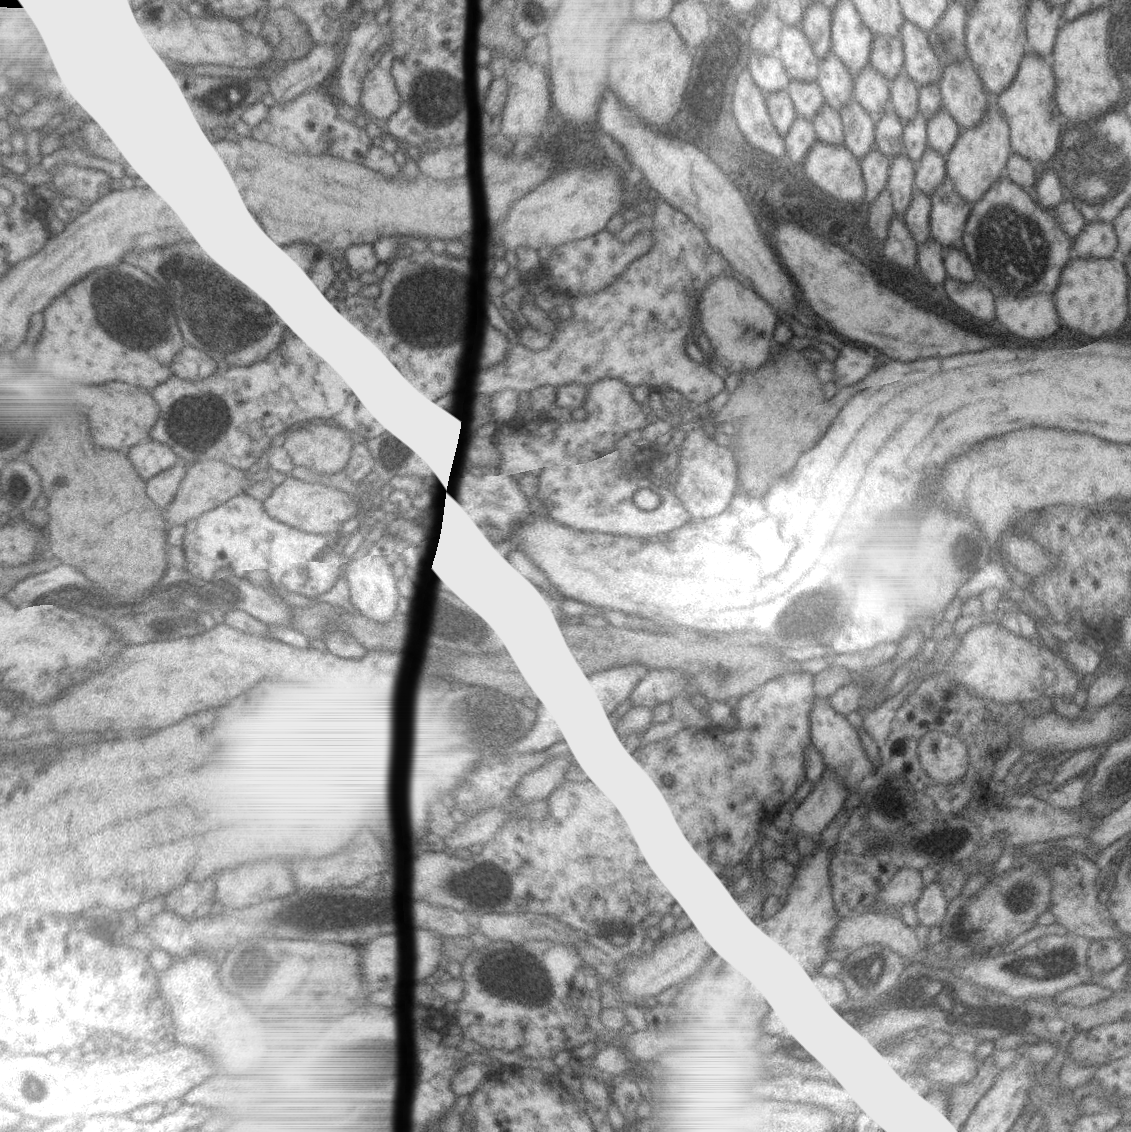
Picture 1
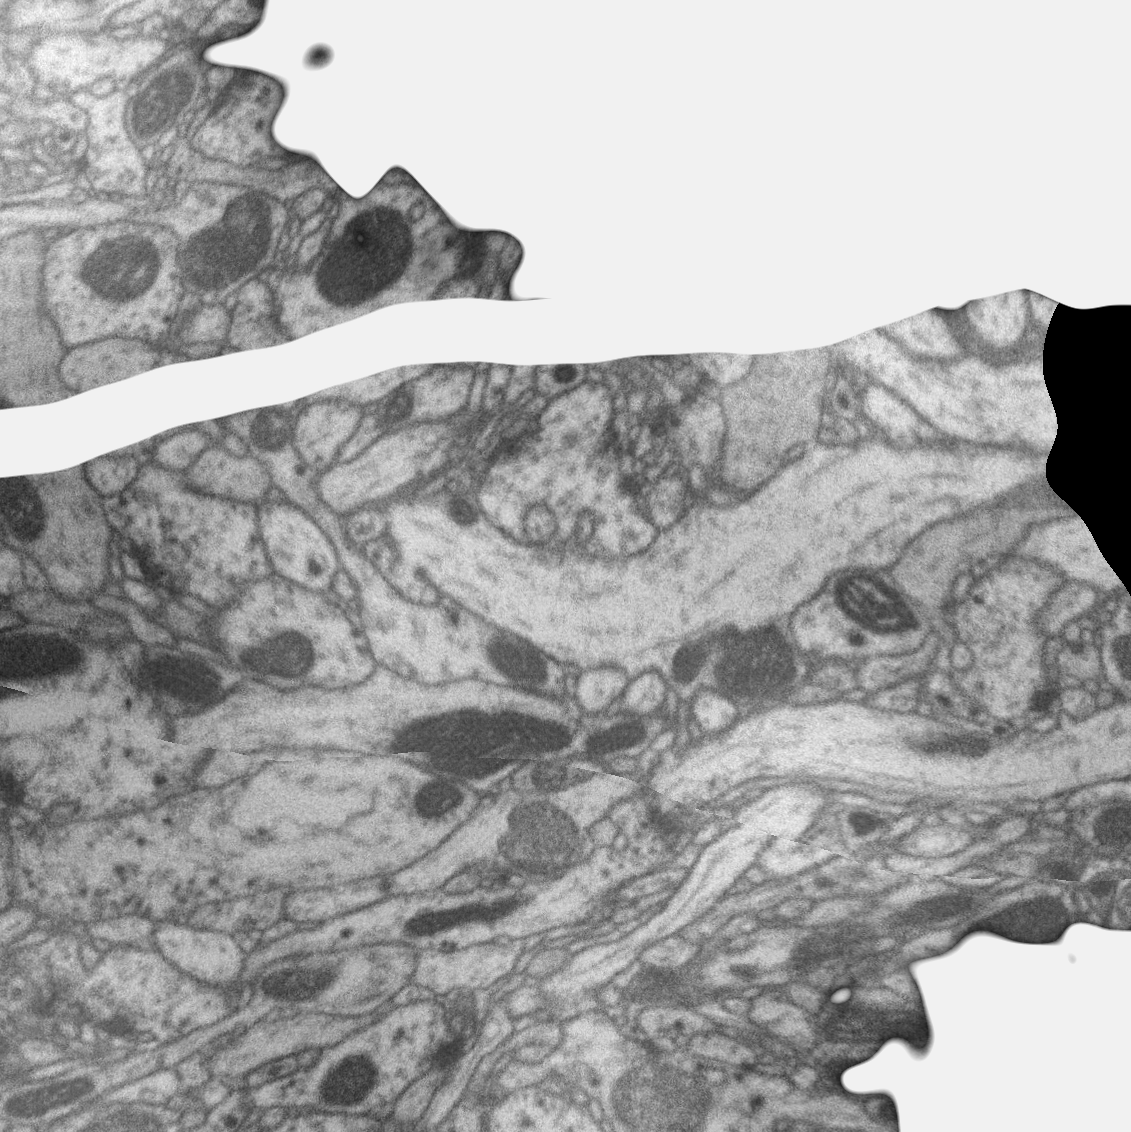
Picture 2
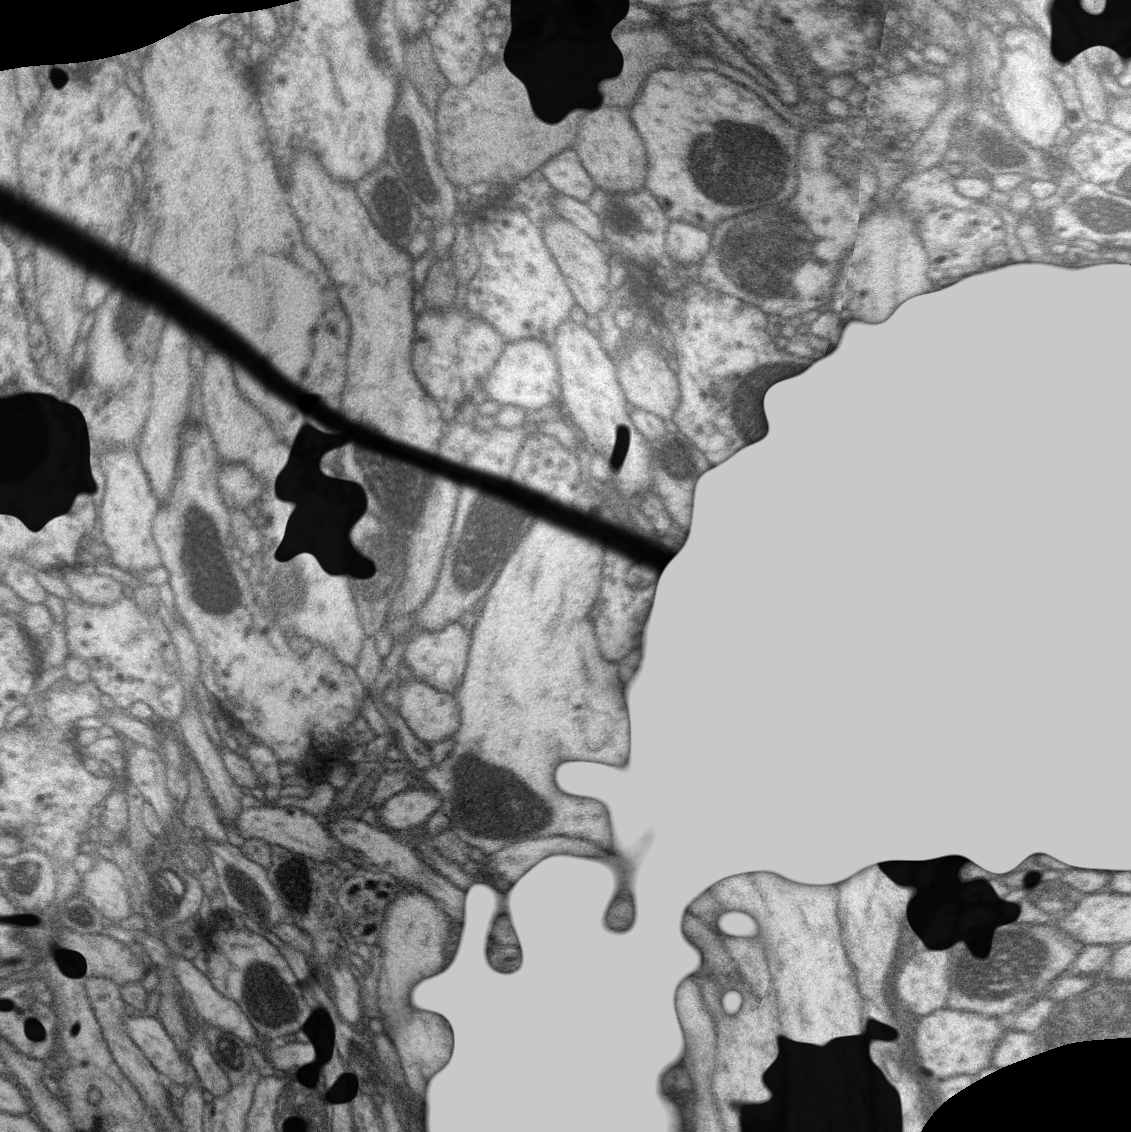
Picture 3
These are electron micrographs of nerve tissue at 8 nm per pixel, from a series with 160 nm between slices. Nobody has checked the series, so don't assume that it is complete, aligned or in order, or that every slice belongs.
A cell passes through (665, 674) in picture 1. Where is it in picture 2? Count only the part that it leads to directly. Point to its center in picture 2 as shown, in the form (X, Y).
(645, 696)

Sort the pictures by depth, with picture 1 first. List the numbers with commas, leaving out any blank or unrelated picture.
1, 3, 2

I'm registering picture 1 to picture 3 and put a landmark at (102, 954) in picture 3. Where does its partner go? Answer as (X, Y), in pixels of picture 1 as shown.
(941, 1084)

